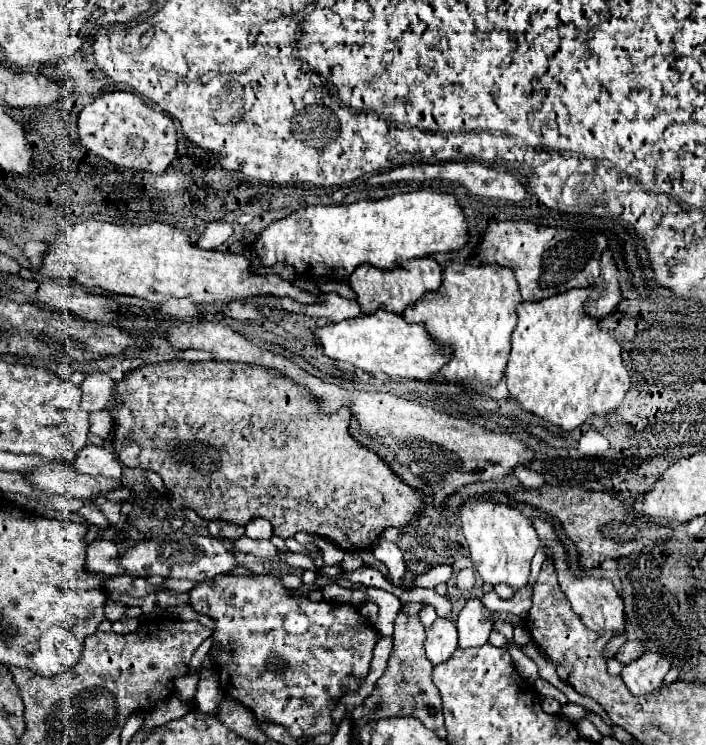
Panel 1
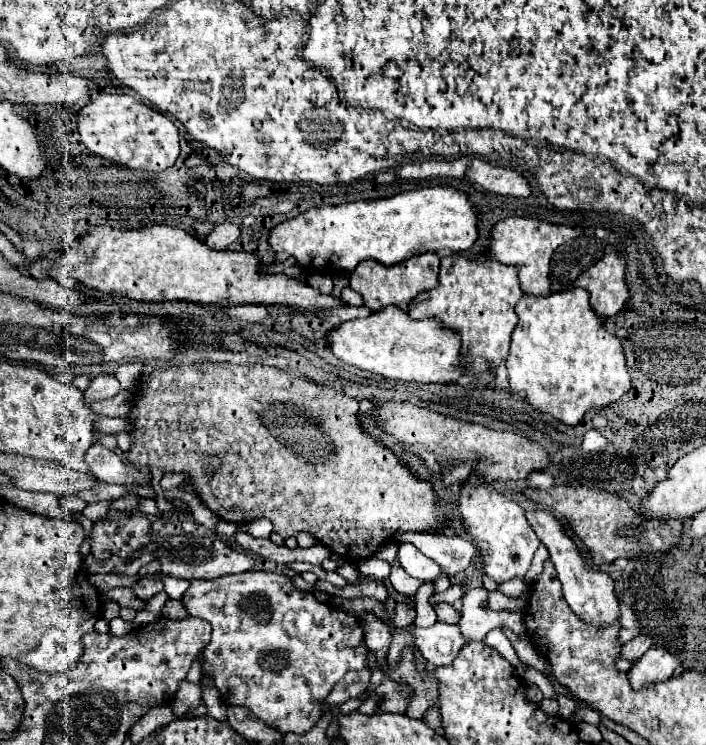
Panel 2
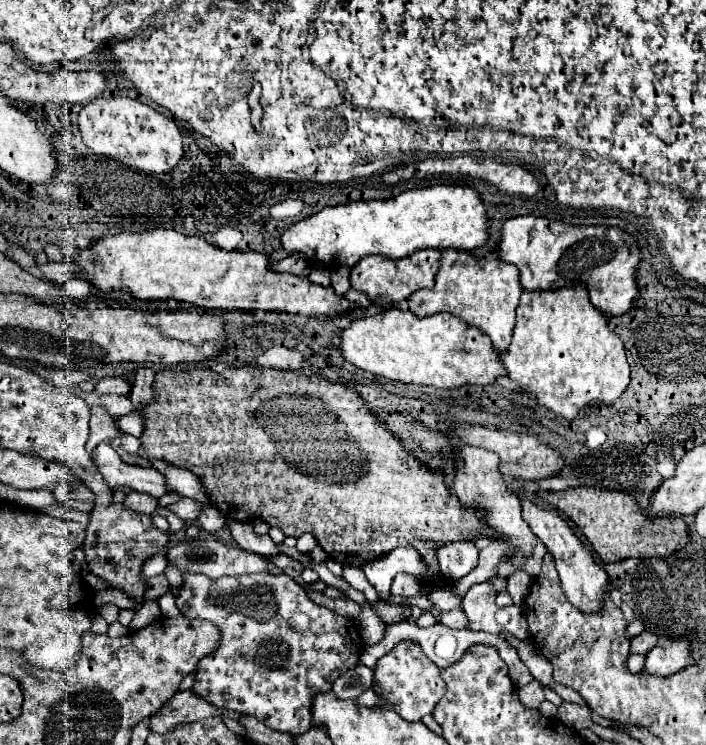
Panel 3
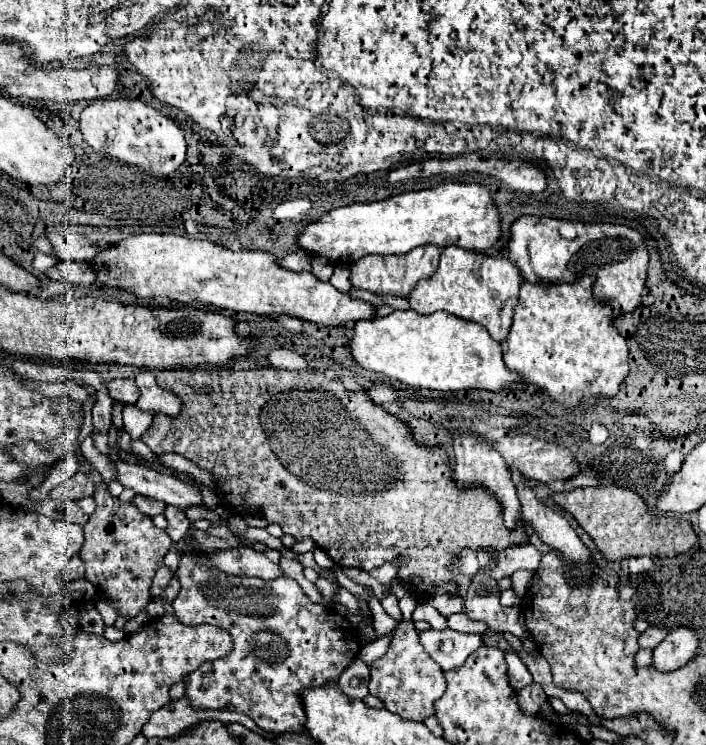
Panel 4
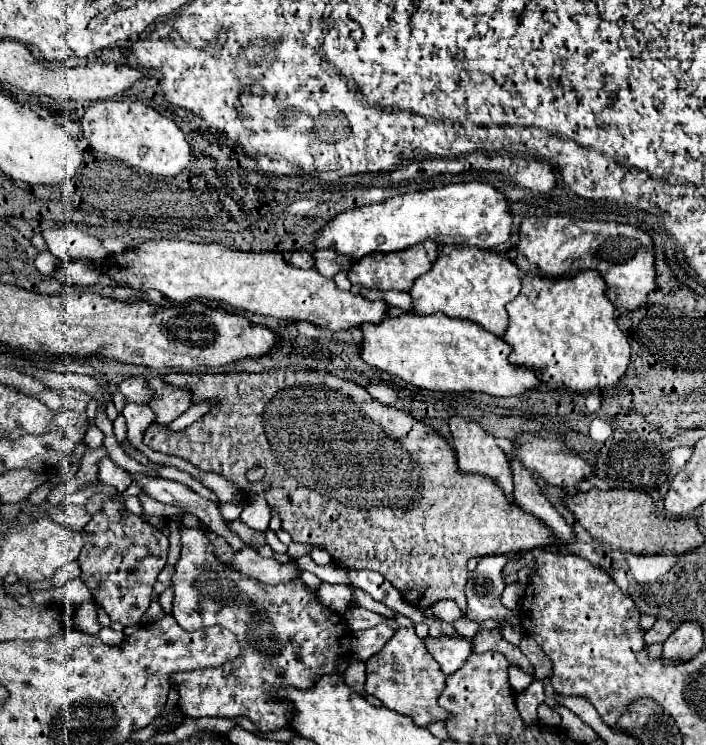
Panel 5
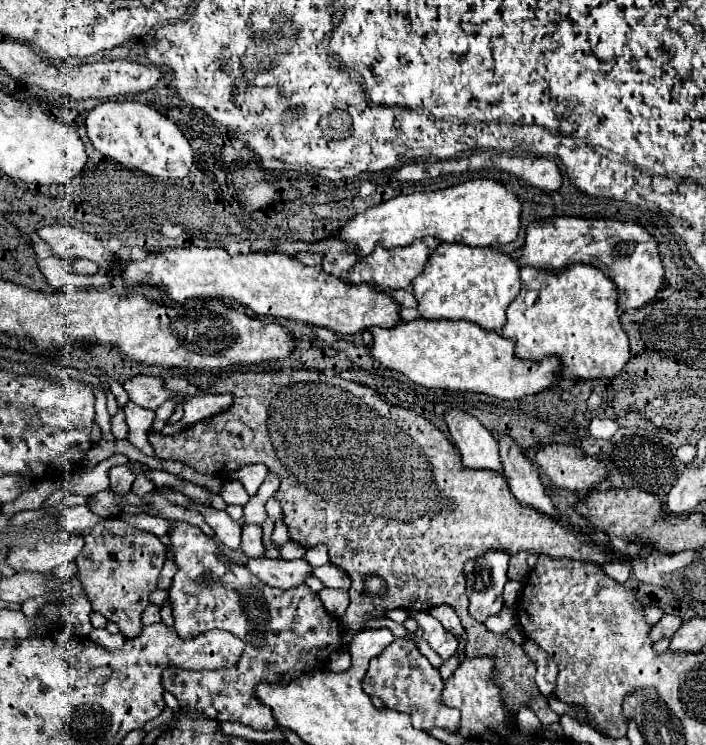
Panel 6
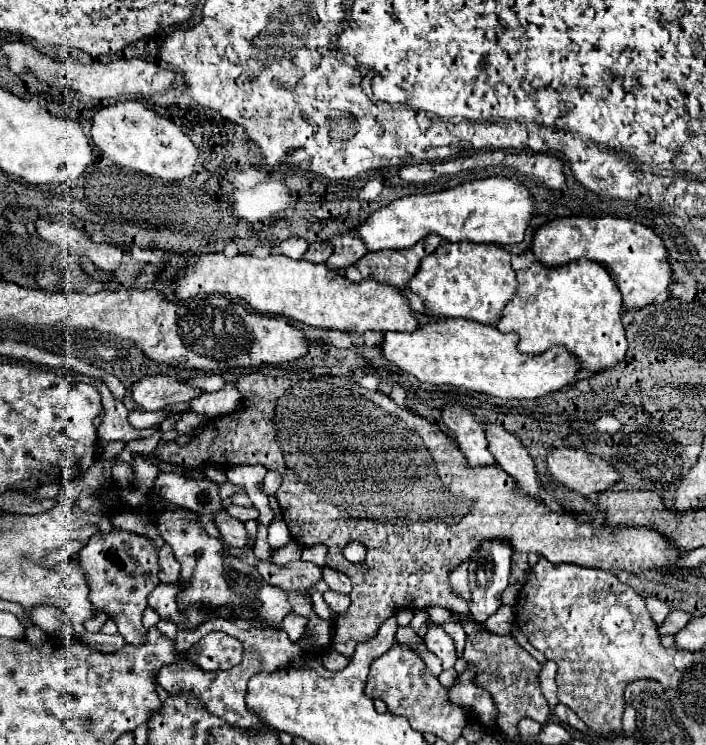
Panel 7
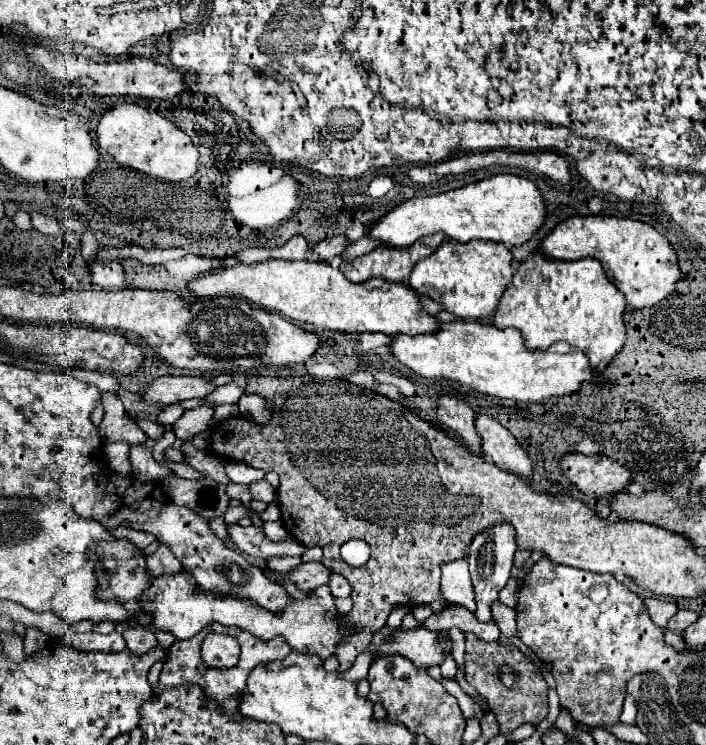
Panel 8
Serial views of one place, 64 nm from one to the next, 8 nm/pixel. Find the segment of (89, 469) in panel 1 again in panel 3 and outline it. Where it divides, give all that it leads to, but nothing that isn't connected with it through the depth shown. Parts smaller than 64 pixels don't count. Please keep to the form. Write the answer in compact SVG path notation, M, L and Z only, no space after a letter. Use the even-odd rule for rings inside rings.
M109 441L101 442L96 447L92 452L92 462L110 488L114 486L132 488L136 492L144 492L154 498L162 498L164 494L170 492L164 486L164 476L158 470L126 464L110 446Z

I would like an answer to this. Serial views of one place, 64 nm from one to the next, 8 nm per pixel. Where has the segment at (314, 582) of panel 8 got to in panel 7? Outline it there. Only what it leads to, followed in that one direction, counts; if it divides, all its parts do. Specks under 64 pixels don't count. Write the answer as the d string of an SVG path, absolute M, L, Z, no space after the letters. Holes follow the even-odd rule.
M266 560L266 562L258 562L256 570L264 578L266 584L278 586L288 592L290 590L308 590L322 576L320 566L316 566L312 562L304 562L304 560L294 560L286 566L278 566L278 564L272 564Z

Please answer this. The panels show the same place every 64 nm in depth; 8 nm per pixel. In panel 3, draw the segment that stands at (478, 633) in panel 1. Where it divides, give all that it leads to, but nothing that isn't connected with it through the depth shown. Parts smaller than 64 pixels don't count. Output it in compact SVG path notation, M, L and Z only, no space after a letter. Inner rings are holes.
M474 584L462 598L462 610L468 618L468 630L472 632L510 632L516 638L528 638L526 618L520 606L512 604L508 608L498 608L494 604L496 590L488 584Z

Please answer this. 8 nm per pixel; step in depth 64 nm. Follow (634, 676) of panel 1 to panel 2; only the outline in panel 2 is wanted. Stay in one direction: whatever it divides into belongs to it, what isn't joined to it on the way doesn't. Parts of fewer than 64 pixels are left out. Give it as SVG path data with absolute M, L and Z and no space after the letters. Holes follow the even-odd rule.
M650 648L640 660L628 670L628 682L634 690L648 688L656 682L664 682L680 666L680 658L670 654L666 648Z

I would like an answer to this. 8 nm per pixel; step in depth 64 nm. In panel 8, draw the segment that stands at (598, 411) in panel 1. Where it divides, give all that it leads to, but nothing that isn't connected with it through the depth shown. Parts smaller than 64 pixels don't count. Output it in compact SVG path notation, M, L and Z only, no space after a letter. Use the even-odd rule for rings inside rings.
M534 254L516 270L512 286L508 288L508 294L504 294L504 298L500 300L500 310L496 310L494 326L520 330L524 344L530 350L546 350L554 342L568 342L570 346L582 350L588 356L590 366L596 370L598 366L612 362L626 342L626 328L622 322L624 308L624 294L620 294L620 290L608 280L604 268L594 258L560 262L546 260L542 254Z

